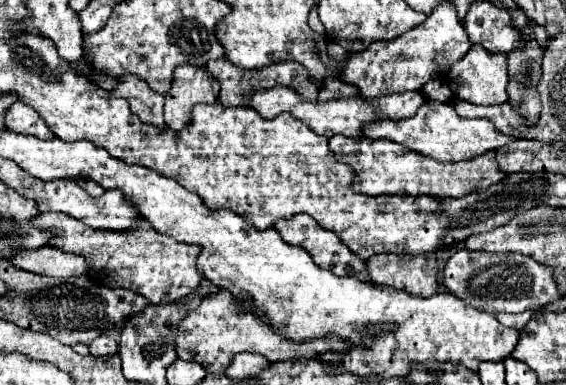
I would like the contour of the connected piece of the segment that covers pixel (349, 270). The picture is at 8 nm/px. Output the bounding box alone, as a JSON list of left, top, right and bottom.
[274,214,366,276]

